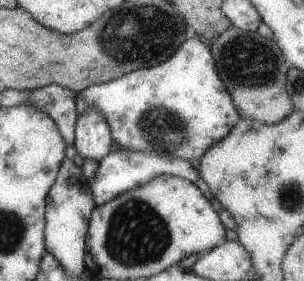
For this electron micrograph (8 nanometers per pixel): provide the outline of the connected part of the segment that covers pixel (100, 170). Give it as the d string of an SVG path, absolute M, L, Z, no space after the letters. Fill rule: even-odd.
M114 147L108 154L105 154L105 157L101 158L101 161L98 161L94 178L90 183L93 203L95 206L101 205L118 193L131 189L133 186L144 184L153 176L160 176L161 174L182 177L193 183L198 177L198 171L185 160L161 156L160 154L132 152L125 148Z

